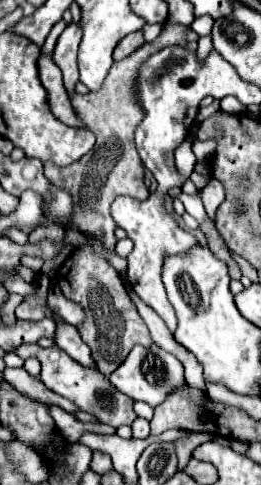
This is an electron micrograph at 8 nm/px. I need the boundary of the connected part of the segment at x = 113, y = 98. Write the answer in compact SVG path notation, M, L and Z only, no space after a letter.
M163 23L163 29L155 41L141 45L129 57L113 63L105 83L101 85L99 91L87 93L87 95L75 93L71 97L71 105L73 105L77 117L83 121L83 127L89 129L97 137L97 143L93 147L93 151L83 155L73 165L57 167L49 161L45 163L45 177L53 185L57 185L61 189L63 187L69 189L73 193L75 203L81 203L81 205L77 205L73 217L69 217L67 221L59 221L59 223L61 225L75 223L89 237L103 239L105 249L113 249L117 243L117 239L113 235L115 223L111 221L111 215L109 215L109 207L115 201L115 197L129 195L129 197L135 197L139 201L147 199L147 187L143 183L143 163L137 155L135 141L133 141L135 127L141 123L141 117L143 117L137 101L133 99L133 79L137 77L137 69L139 69L141 61L145 61L145 57L149 57L149 55L153 55L153 53L161 51L163 47L170 45L185 46L187 43L186 39L183 39L185 31L187 31L187 27L183 27L183 25Z

